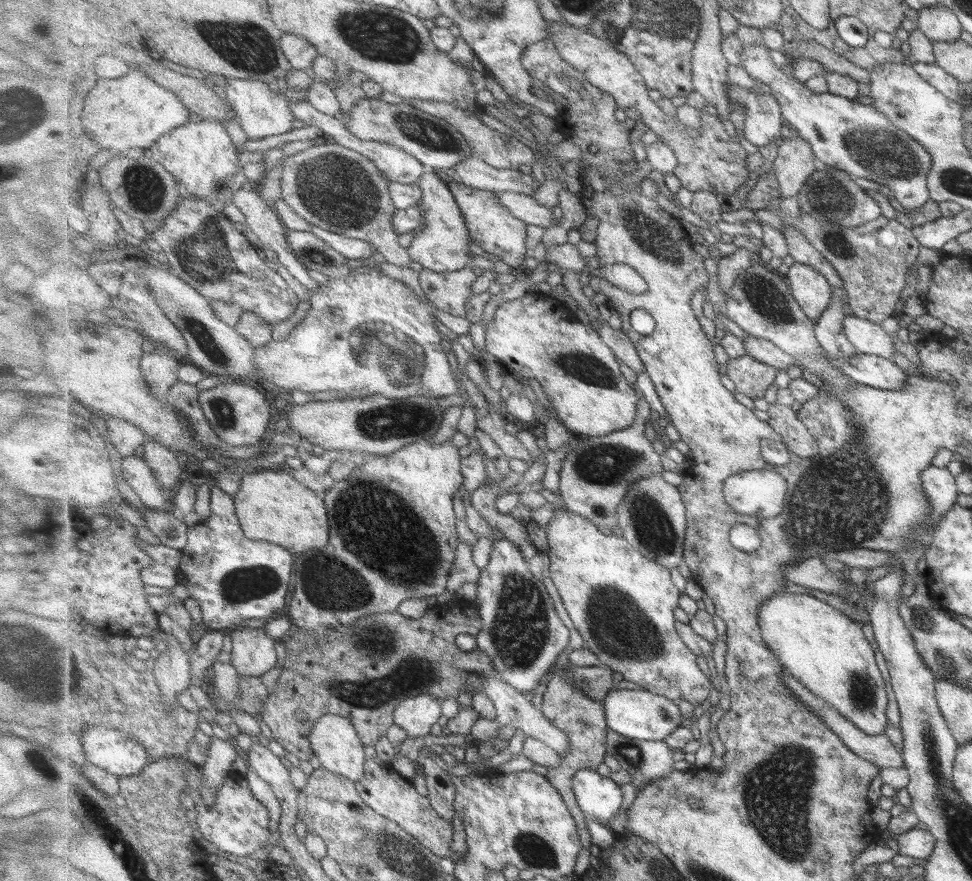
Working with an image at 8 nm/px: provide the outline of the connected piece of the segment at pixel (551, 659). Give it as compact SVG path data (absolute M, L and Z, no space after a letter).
M511 539L495 541L489 564L482 569L477 585L478 594L475 602L484 622L483 630L475 637L477 646L491 657L495 668L507 684L529 696L541 684L543 676L549 674L557 658L563 656L567 644L571 642L571 634L567 626L561 622L543 582L531 574L527 566L527 556Z

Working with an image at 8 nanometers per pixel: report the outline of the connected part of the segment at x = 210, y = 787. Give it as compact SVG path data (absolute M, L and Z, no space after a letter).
M210 738L209 753L205 765L201 768L205 775L202 801L207 807L213 807L219 789L229 781L229 772L233 762L241 755L239 748L232 740L223 741L219 738Z

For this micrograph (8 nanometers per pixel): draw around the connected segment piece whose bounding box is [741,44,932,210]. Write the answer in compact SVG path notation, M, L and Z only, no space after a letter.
M765 45L742 48L741 65L749 75L767 85L782 108L785 123L797 129L811 143L820 165L843 169L851 176L887 186L905 210L915 210L930 202L928 176L932 156L919 141L891 124L874 105L861 104L835 93L816 93L786 71L785 64L773 63Z

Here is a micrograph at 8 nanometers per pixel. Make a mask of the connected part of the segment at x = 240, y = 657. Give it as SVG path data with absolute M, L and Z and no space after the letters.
M240 626L233 631L231 638L232 653L230 662L239 671L240 676L263 676L279 662L277 660L277 650L275 650L275 644L279 640L269 636L265 629Z

